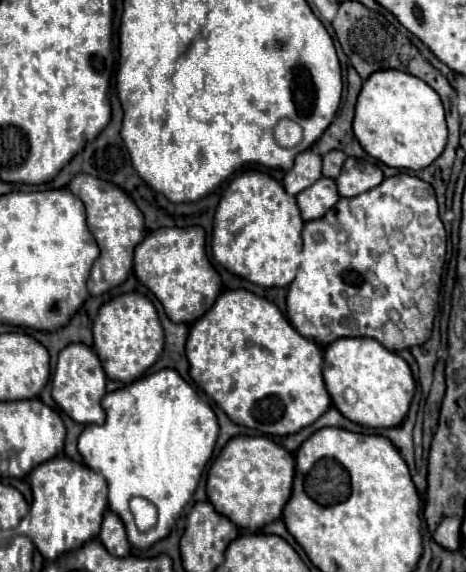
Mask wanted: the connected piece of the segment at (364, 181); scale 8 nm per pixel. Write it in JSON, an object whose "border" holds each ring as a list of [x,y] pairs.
{"border":[[[348,158],[346,164],[344,164],[344,172],[336,178],[336,184],[338,184],[340,196],[352,198],[352,196],[358,196],[362,192],[372,190],[382,180],[384,180],[384,174],[378,166],[366,164],[362,160]]]}

